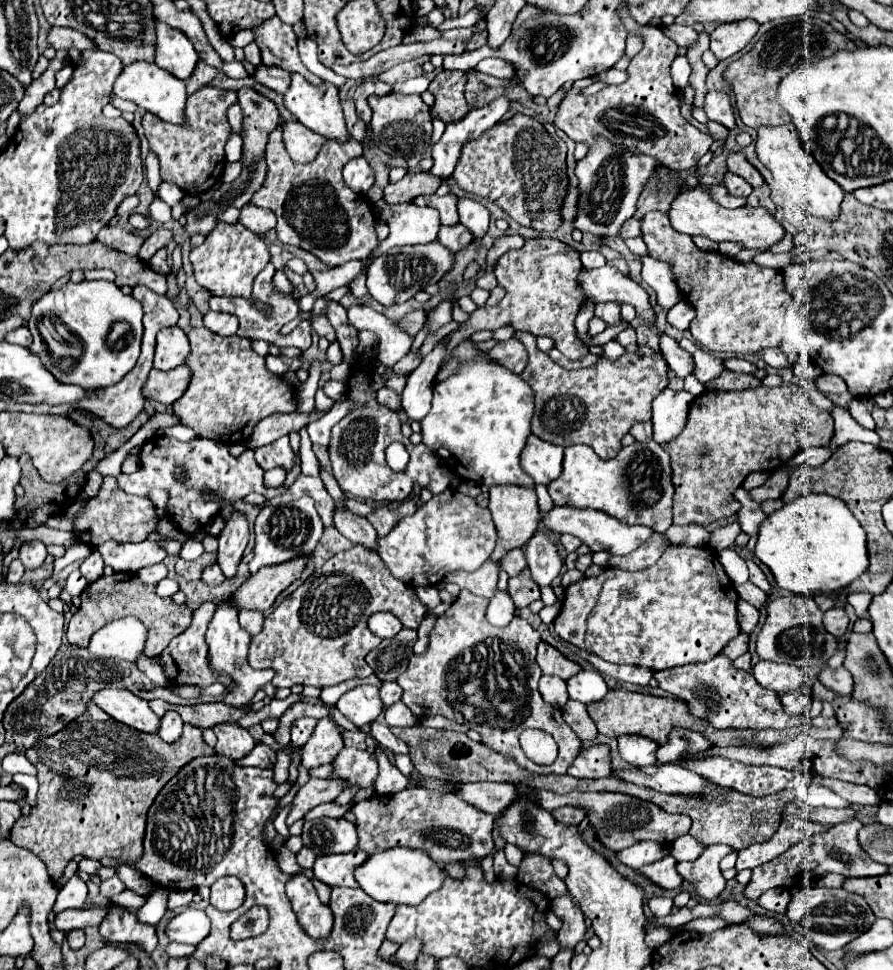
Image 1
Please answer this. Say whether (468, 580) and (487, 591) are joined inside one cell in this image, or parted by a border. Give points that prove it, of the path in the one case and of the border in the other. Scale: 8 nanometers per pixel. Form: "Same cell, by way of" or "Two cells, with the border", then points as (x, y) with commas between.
Same cell, by way of (478, 584)

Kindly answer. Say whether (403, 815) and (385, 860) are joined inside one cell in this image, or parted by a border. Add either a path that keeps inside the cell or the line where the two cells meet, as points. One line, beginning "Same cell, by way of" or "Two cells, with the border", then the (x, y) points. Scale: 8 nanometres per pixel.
Two cells, with the border (368, 855), (389, 848), (405, 847), (423, 850), (423, 852), (426, 852), (431, 857), (433, 862), (442, 867)

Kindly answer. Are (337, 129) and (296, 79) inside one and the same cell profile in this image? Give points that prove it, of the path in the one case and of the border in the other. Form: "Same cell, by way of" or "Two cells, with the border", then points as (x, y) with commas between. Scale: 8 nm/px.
Same cell, by way of (329, 118)

